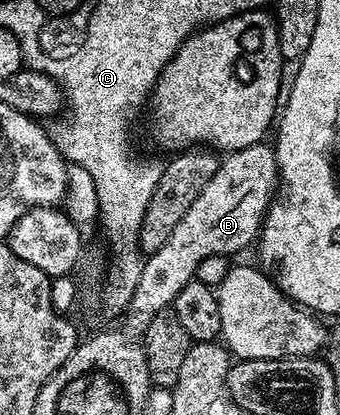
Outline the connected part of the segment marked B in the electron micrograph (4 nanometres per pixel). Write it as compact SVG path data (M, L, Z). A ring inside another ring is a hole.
M270 145L233 150L220 161L217 172L213 172L201 196L193 200L189 212L181 216L181 224L173 228L173 236L169 236L159 251L144 261L141 280L137 280L137 288L125 311L125 319L136 332L146 330L149 320L153 320L157 312L168 309L174 303L177 292L193 281L197 268L204 260L232 256L258 239L278 181L279 165Z

